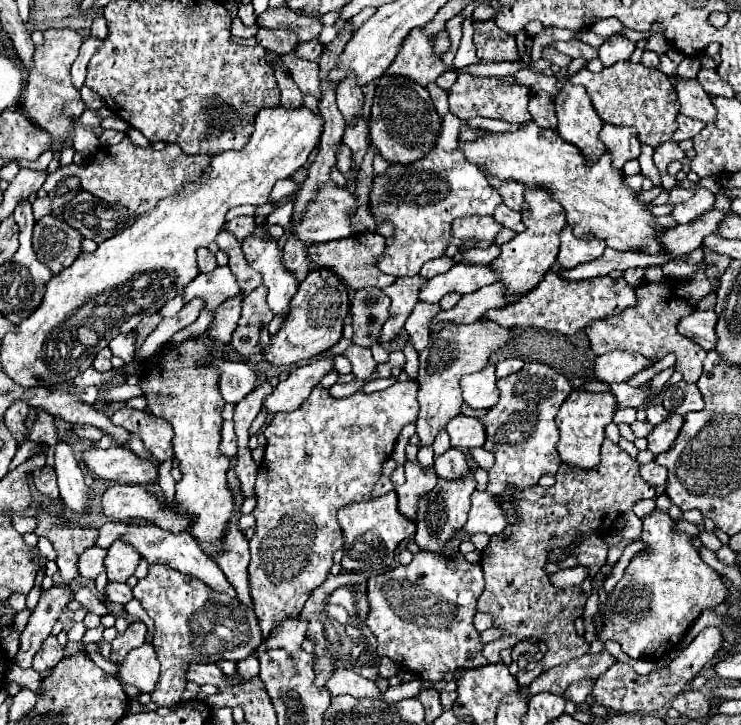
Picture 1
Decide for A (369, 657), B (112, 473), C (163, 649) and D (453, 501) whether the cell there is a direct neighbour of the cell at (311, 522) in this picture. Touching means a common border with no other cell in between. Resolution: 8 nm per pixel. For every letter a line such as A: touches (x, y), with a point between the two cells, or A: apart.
A: touches (313, 590)
B: apart
C: touches (257, 620)
D: apart

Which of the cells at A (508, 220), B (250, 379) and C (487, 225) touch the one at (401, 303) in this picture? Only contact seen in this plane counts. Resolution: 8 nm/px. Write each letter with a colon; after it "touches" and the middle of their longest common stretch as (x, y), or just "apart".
A: apart
B: apart
C: apart

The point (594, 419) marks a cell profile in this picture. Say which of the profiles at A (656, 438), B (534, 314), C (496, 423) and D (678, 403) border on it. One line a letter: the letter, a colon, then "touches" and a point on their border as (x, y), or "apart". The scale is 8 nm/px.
A: apart
B: apart
C: touches (558, 428)
D: apart

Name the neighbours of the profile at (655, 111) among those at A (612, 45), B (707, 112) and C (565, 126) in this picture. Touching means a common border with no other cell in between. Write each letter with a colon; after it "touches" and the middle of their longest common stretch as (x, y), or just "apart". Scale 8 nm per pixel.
A: touches (617, 62)
B: touches (676, 98)
C: touches (589, 98)

